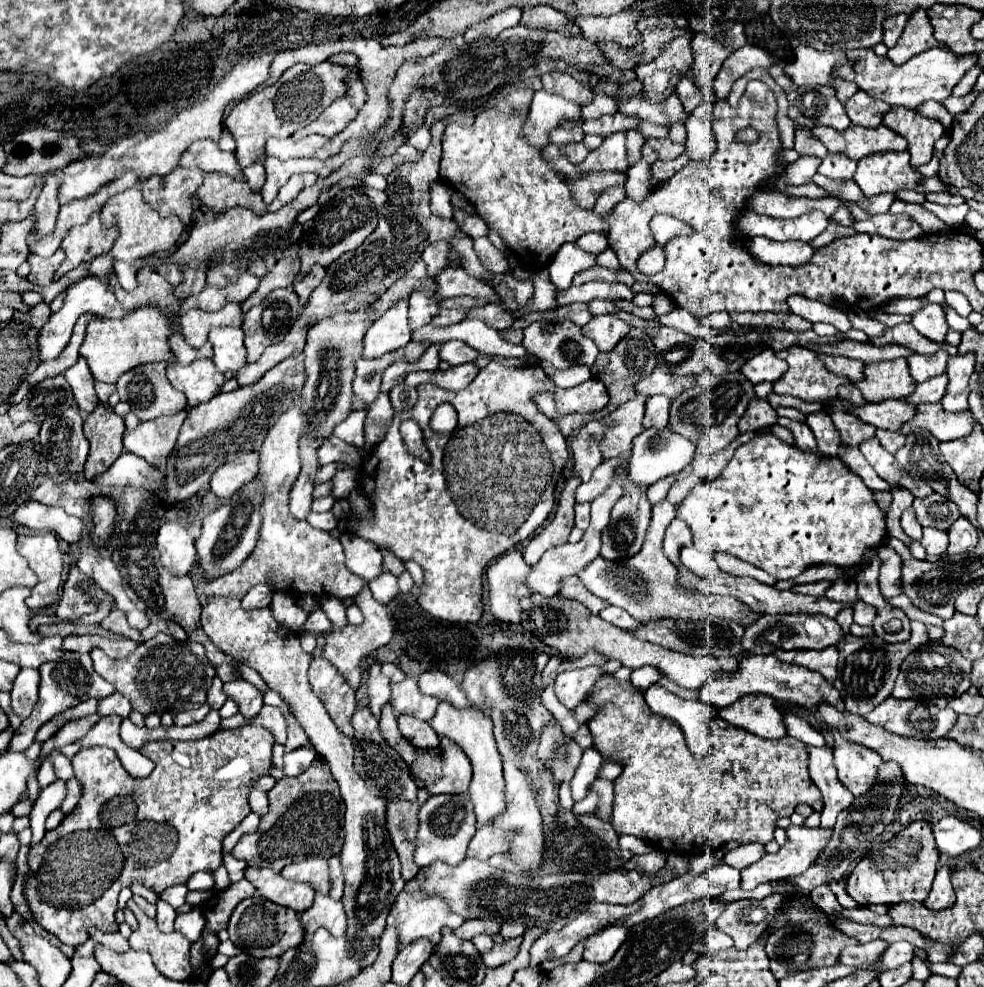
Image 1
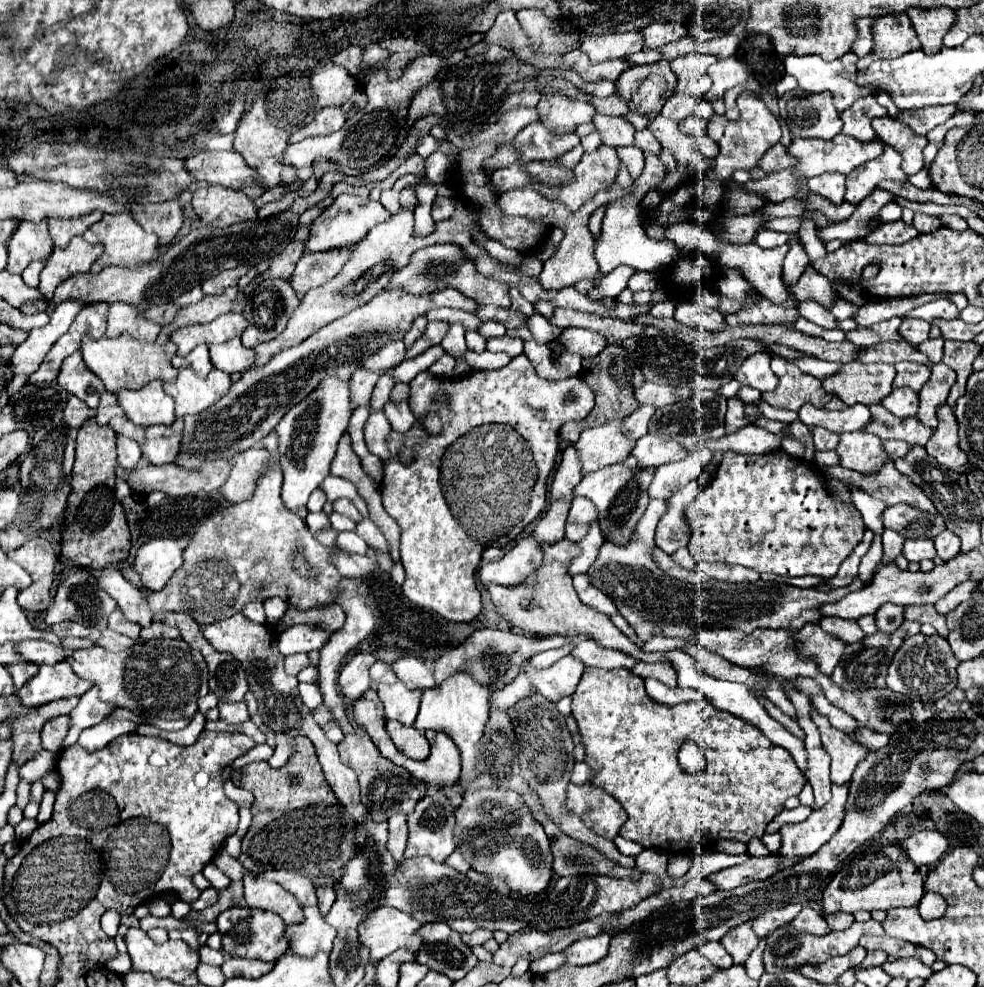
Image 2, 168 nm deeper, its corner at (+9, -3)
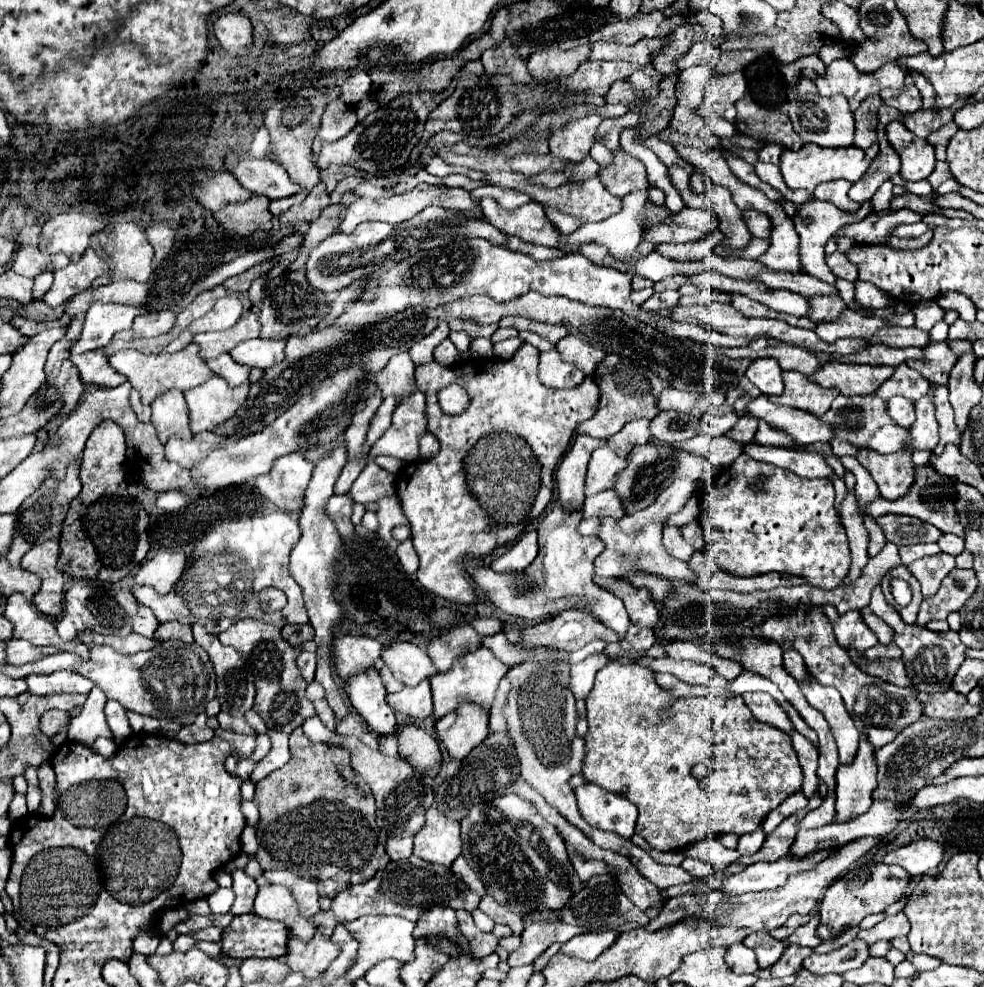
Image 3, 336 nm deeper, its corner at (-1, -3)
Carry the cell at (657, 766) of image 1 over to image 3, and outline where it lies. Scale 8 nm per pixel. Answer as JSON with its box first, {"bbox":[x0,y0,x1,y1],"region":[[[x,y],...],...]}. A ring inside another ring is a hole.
{"bbox":[583,661,803,851],"region":[[[609,661],[595,677],[595,685],[589,693],[589,697],[585,699],[587,703],[587,721],[589,721],[589,733],[585,737],[585,763],[583,763],[583,777],[585,781],[591,781],[611,793],[619,793],[623,797],[627,797],[633,805],[637,805],[639,809],[639,819],[637,819],[637,835],[641,835],[653,849],[659,851],[677,851],[677,849],[685,849],[691,843],[703,841],[705,837],[719,837],[723,833],[733,833],[733,835],[745,835],[745,833],[753,833],[761,827],[761,823],[765,821],[765,817],[779,807],[789,795],[801,791],[801,783],[803,783],[803,769],[799,767],[799,759],[791,747],[791,737],[785,735],[783,731],[777,731],[775,727],[769,727],[765,723],[759,723],[751,711],[747,711],[747,705],[743,703],[741,697],[733,697],[733,699],[719,699],[719,697],[681,697],[681,699],[671,699],[667,695],[667,691],[663,691],[657,683],[655,683],[655,673],[649,667],[643,667],[635,661],[621,665],[619,661]],[[695,763],[707,763],[711,767],[711,773],[705,779],[695,779],[691,775],[691,767]]]}

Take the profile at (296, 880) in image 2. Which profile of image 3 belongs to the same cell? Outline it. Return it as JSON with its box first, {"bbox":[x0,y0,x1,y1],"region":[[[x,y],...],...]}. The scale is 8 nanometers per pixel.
{"bbox":[263,869,321,917],"region":[[[277,869],[277,871],[265,871],[263,877],[269,883],[277,883],[277,885],[285,885],[293,897],[299,903],[299,911],[303,917],[313,917],[321,911],[319,907],[319,891],[317,891],[317,883],[313,879],[305,879],[295,875],[293,871],[287,869]]]}

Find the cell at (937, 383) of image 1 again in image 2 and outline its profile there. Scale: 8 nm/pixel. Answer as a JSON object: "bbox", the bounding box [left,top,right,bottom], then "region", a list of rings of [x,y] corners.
{"bbox":[881,387,917,417],"region":[[[909,387],[893,389],[891,395],[887,395],[881,405],[891,411],[895,417],[913,417],[917,413],[917,393],[909,391]]]}

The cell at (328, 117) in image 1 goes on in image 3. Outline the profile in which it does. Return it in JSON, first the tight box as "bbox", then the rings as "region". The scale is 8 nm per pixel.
{"bbox":[313,99,357,147],"region":[[[339,99],[331,101],[323,113],[313,147],[319,147],[321,141],[337,141],[337,139],[345,137],[355,125],[357,125],[357,115],[355,115],[353,107],[345,105]]]}

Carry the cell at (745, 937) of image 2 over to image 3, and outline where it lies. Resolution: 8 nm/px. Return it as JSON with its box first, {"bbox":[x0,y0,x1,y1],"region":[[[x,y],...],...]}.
{"bbox":[743,933,787,969],"region":[[[751,933],[747,935],[747,939],[743,939],[743,943],[755,951],[761,969],[773,965],[787,947],[783,941],[775,941],[769,933]]]}

